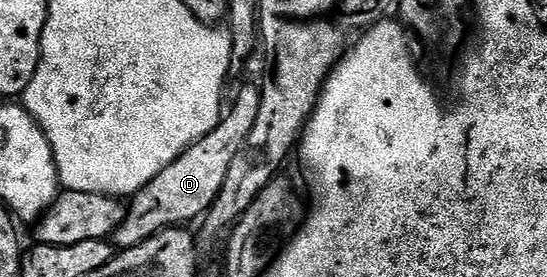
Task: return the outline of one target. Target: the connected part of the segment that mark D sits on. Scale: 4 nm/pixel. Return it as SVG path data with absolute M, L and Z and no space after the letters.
M252 85L252 87L240 88L234 108L231 111L229 108L228 114L218 124L217 129L200 137L200 141L196 141L188 150L180 153L180 157L176 157L176 161L172 161L172 165L168 165L168 169L156 173L156 177L152 181L148 181L148 185L144 185L133 195L126 207L124 221L113 233L113 246L118 249L135 247L148 241L153 235L159 235L160 232L166 231L169 227L182 227L190 225L186 223L192 222L193 219L195 221L201 220L218 196L224 183L224 177L228 177L228 169L231 167L233 159L236 158L236 153L240 153L240 145L244 145L244 141L248 141L248 133L252 133L252 125L256 122L256 112L259 110L260 93L258 87Z

